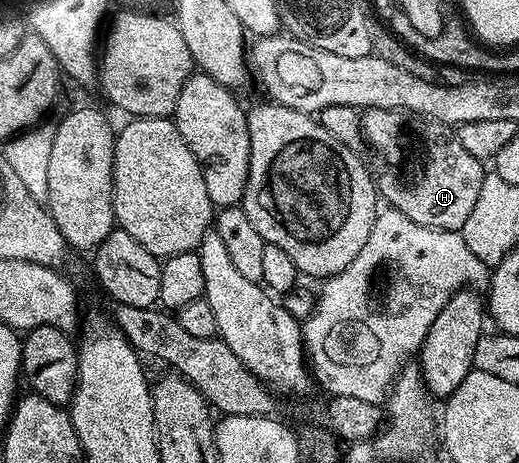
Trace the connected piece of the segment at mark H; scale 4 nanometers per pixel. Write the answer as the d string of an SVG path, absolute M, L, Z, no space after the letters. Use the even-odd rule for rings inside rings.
M368 108L361 113L360 123L362 125L362 135L367 145L378 151L378 156L382 159L382 169L376 172L376 187L378 195L389 207L400 210L400 214L408 214L408 218L412 218L412 222L420 222L420 226L432 226L436 230L448 230L449 232L461 232L464 222L468 219L475 209L477 198L480 197L480 186L484 182L487 169L484 167L483 161L472 158L472 154L468 154L468 150L464 150L464 146L460 146L455 129L449 124L440 124L437 122L427 122L425 119L416 118L413 112L403 112L397 108ZM422 156L422 168L418 168L414 172L414 160L420 159Z

